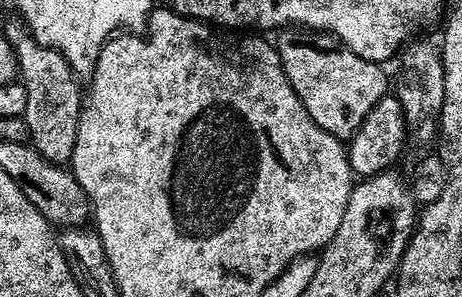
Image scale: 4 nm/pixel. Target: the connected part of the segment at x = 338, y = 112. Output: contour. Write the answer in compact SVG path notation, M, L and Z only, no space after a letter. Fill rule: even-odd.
M286 28L279 34L282 35L276 41L276 49L284 76L288 76L288 84L292 84L308 116L312 116L314 123L332 136L343 140L353 138L360 124L364 124L368 112L376 108L379 100L387 97L386 74L382 71L385 69L377 62L356 56L356 52L351 50L333 50L326 46L327 39L318 32Z

